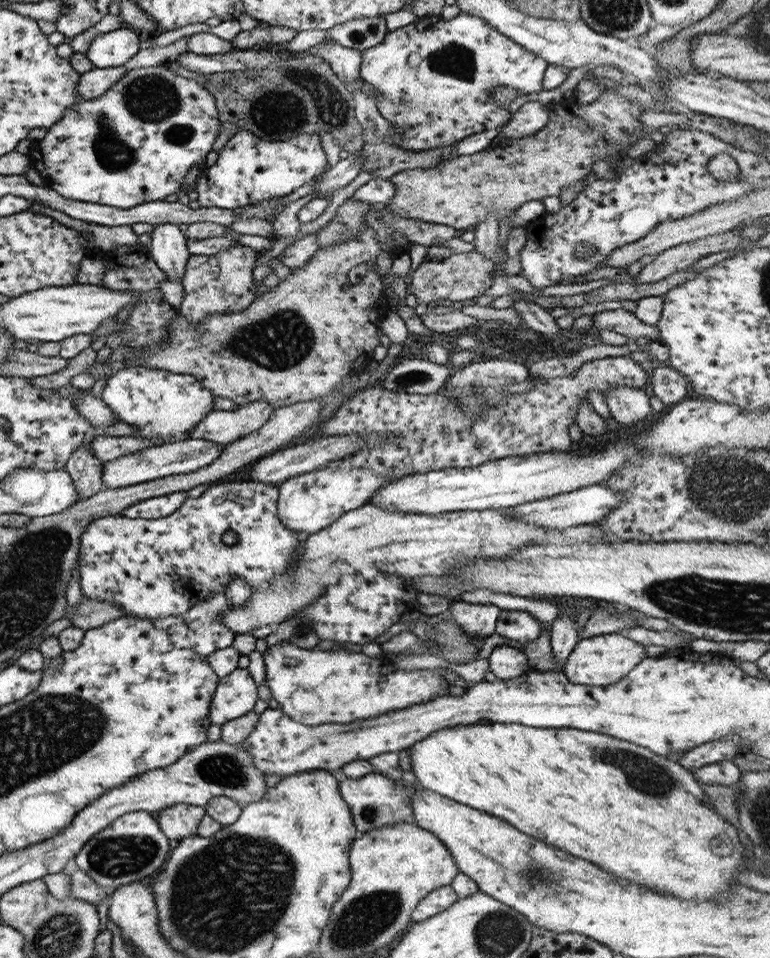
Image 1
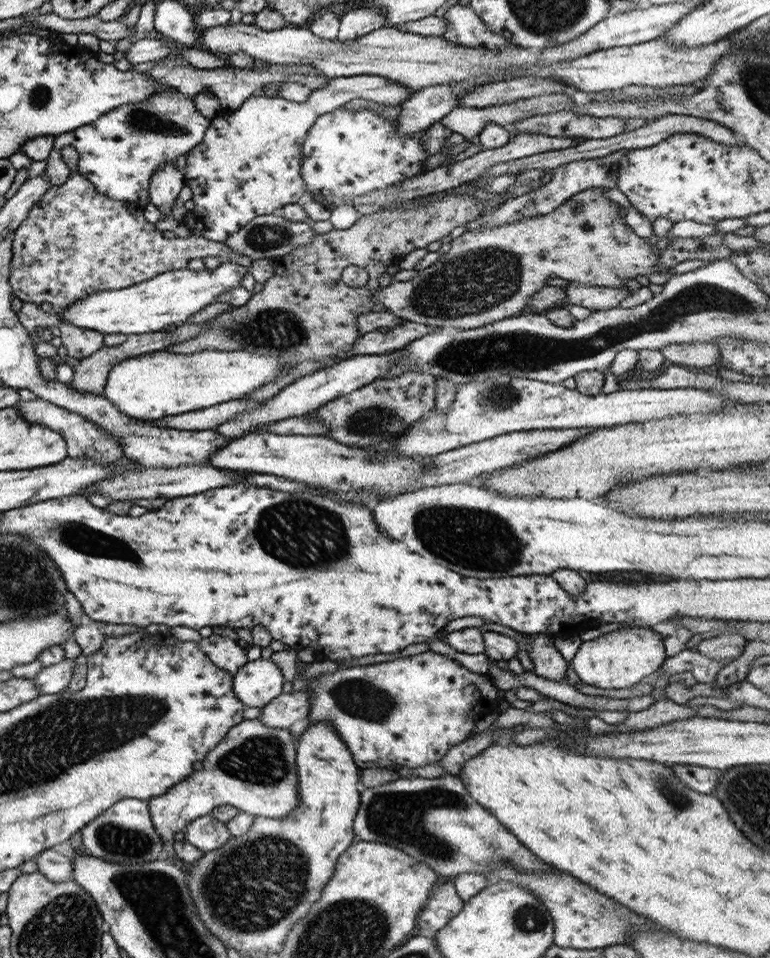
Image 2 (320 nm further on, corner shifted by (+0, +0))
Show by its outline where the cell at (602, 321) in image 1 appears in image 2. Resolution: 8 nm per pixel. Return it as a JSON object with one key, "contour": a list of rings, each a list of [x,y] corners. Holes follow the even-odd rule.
{"contour":[[[691,342],[670,344],[658,350],[665,359],[675,365],[692,369],[693,367],[713,366],[720,362],[721,355],[715,343]]]}

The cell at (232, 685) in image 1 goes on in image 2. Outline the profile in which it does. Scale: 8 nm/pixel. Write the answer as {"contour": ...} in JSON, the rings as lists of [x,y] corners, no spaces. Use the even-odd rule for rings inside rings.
{"contour":[[[269,659],[247,661],[231,678],[231,690],[245,707],[261,707],[282,693],[282,672]]]}

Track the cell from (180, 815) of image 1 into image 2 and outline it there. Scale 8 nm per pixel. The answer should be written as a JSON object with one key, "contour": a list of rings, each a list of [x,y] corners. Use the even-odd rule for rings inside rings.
{"contour":[[[210,814],[196,818],[183,829],[183,840],[202,852],[215,850],[232,837],[225,828],[225,823],[214,820]]]}

